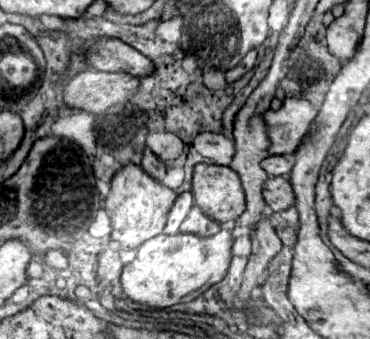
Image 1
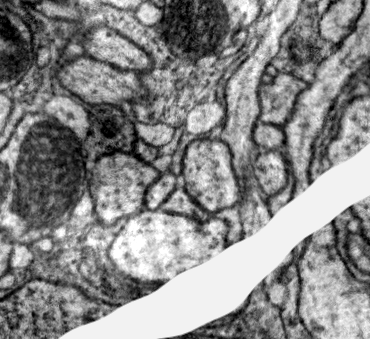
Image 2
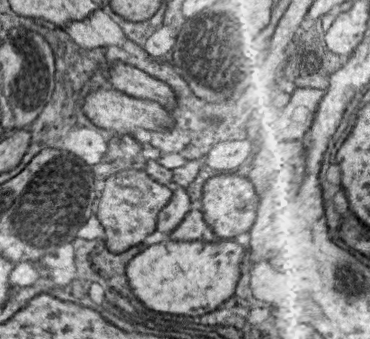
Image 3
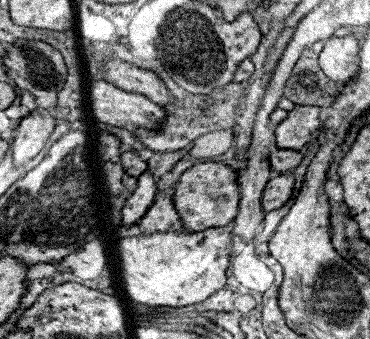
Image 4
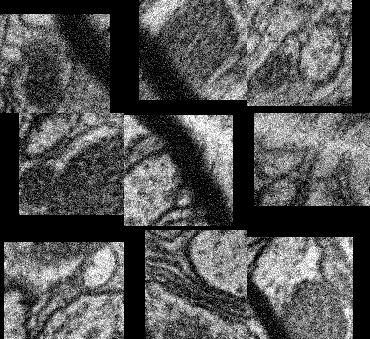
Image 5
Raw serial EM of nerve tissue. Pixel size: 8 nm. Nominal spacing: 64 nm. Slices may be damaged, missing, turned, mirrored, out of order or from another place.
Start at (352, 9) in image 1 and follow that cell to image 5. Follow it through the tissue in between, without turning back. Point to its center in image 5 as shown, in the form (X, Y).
(320, 56)

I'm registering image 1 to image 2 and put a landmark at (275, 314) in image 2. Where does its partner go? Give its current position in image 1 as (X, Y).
(260, 293)

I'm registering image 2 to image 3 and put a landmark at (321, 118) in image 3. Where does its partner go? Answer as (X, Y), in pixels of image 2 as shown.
(309, 111)

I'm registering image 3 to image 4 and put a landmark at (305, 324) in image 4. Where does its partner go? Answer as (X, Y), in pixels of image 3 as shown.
(314, 313)

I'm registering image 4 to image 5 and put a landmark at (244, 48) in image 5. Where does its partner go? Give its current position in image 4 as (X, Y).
(236, 67)

